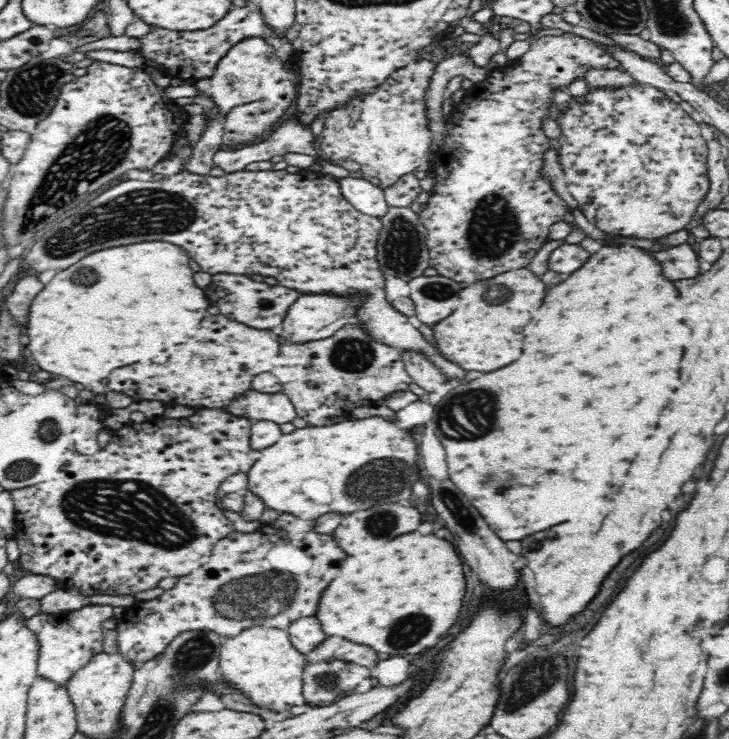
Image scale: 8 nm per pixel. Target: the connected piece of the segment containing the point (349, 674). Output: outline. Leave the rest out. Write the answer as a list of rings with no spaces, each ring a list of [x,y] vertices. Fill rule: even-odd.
[[[345,660],[328,662],[314,662],[304,668],[304,696],[308,704],[330,704],[340,698],[338,695],[350,694],[363,678],[370,677],[370,669],[356,663],[347,663]]]

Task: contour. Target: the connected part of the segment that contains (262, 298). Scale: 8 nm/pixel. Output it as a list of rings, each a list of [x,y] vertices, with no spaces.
[[[214,274],[210,286],[206,286],[204,292],[206,292],[208,300],[212,300],[212,302],[220,308],[220,314],[224,314],[224,316],[228,317],[230,320],[262,330],[271,330],[274,326],[278,326],[278,324],[284,320],[284,316],[286,316],[286,312],[288,312],[288,306],[292,306],[301,295],[301,292],[298,290],[278,284],[268,285],[261,279],[241,274]]]

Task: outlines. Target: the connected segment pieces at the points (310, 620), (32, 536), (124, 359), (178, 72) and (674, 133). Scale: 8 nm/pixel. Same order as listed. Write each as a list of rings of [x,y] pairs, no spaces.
[[[315,614],[296,619],[290,623],[287,631],[294,647],[305,655],[312,652],[326,638],[326,634],[322,632],[322,624],[318,624]]]
[[[203,408],[195,410],[194,414],[180,419],[173,419],[164,416],[160,416],[159,418],[150,418],[146,422],[143,423],[132,423],[126,424],[122,426],[120,429],[111,431],[112,439],[106,445],[104,450],[100,450],[100,452],[95,452],[92,455],[82,455],[76,454],[70,462],[63,468],[62,472],[55,473],[50,481],[43,481],[41,484],[36,484],[32,487],[25,487],[22,489],[15,489],[12,491],[12,499],[15,505],[15,519],[16,519],[16,528],[15,533],[12,537],[14,537],[15,542],[19,547],[19,561],[21,566],[28,570],[33,575],[44,575],[54,578],[58,588],[62,590],[66,589],[78,589],[80,593],[84,594],[84,596],[92,596],[97,594],[108,594],[108,596],[124,596],[124,594],[130,594],[130,596],[138,594],[138,592],[142,592],[142,590],[150,590],[151,588],[156,588],[158,586],[158,582],[162,580],[162,578],[172,578],[186,576],[191,572],[194,572],[197,568],[200,568],[203,564],[206,564],[207,561],[211,558],[211,552],[213,551],[214,545],[220,540],[225,539],[226,536],[230,536],[232,532],[235,532],[234,525],[232,525],[232,521],[230,521],[223,513],[220,507],[216,505],[216,494],[218,494],[218,488],[222,485],[222,482],[228,478],[228,476],[232,476],[232,474],[236,474],[238,472],[238,464],[236,464],[236,460],[234,460],[234,456],[244,456],[244,454],[248,454],[248,442],[250,442],[250,419],[246,417],[239,417],[228,411],[224,411],[221,408]]]
[[[166,241],[94,252],[58,272],[32,300],[28,350],[42,370],[80,382],[86,390],[100,394],[106,388],[100,380],[114,368],[142,362],[158,348],[174,346],[186,338],[182,332],[190,324],[206,316],[210,302],[192,276],[186,252]]]
[[[250,1],[245,2],[245,5],[242,7],[232,6],[232,12],[228,12],[218,24],[214,24],[212,28],[208,28],[207,30],[175,32],[164,30],[164,28],[152,28],[149,34],[140,38],[141,47],[138,49],[138,52],[145,57],[146,64],[150,69],[154,68],[164,71],[166,74],[172,76],[172,78],[179,78],[186,83],[196,83],[203,78],[211,78],[218,62],[226,56],[228,50],[230,50],[234,44],[253,36],[262,37],[266,34],[266,30],[267,24],[259,10],[259,6],[256,4],[256,1]]]
[[[634,83],[625,87],[589,87],[586,97],[588,103],[573,101],[568,104],[567,111],[558,116],[558,126],[562,135],[558,138],[560,149],[557,150],[557,161],[564,170],[564,180],[567,189],[578,202],[578,208],[586,218],[604,233],[610,235],[625,236],[630,238],[660,239],[668,234],[674,234],[678,230],[686,229],[694,216],[698,205],[704,200],[709,190],[710,179],[707,173],[707,141],[704,136],[703,126],[696,124],[692,117],[686,113],[680,103],[672,101],[662,89],[656,86]]]

